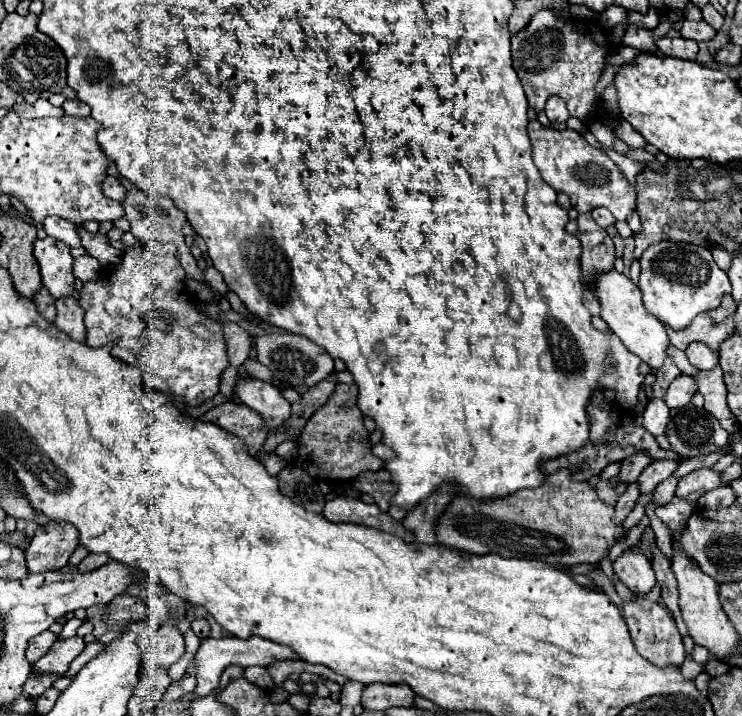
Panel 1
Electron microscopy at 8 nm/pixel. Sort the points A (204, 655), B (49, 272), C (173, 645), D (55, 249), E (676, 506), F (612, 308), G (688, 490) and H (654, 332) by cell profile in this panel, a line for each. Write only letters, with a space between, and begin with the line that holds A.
A
B D
C
E
F H
G

